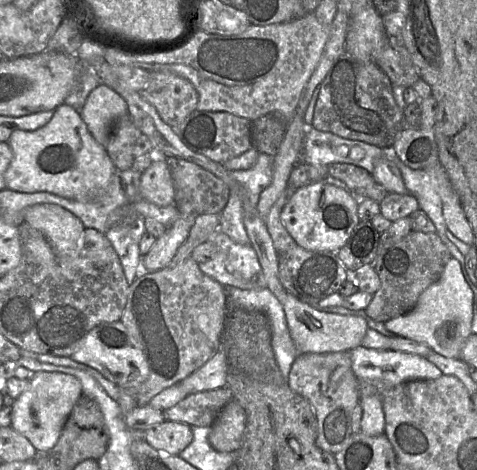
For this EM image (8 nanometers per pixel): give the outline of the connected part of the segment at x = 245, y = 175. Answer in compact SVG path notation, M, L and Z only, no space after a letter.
M259 153L255 164L246 170L231 171L232 177L258 203L261 192L269 186L273 174L273 156Z

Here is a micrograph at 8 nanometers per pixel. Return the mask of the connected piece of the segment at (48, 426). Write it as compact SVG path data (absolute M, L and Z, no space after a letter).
M40 371L32 373L29 387L11 404L11 426L25 436L37 451L53 448L79 398L83 395L80 381L72 375Z

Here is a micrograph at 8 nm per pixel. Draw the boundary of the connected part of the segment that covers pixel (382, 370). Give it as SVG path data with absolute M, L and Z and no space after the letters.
M360 345L350 351L352 369L360 383L376 383L382 387L443 375L427 358L395 350L379 350Z

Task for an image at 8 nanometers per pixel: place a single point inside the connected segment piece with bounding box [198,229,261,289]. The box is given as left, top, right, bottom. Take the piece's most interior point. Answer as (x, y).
(234, 265)

